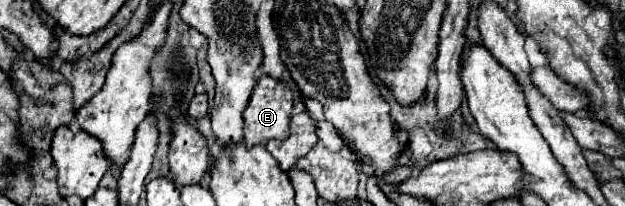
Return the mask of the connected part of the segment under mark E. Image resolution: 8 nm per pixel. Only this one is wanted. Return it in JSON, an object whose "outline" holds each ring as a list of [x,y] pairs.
{"outline":[[[262,75],[244,111],[244,145],[252,149],[254,145],[266,145],[270,139],[284,141],[288,137],[288,121],[292,115],[292,105],[294,105],[294,95],[288,89],[288,85],[274,81],[268,75]]]}

